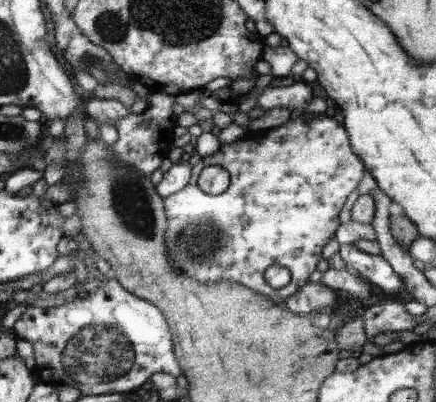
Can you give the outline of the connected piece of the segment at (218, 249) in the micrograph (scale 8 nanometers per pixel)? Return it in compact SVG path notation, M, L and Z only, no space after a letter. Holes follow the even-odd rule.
M326 113L314 114L312 118L307 119L289 119L281 126L260 131L255 134L252 133L233 144L224 144L218 153L202 157L199 163L192 165L191 178L186 188L178 191L178 193L174 195L170 195L165 200L164 204L166 206L168 223L166 243L168 243L167 251L172 251L172 263L176 263L176 267L180 267L180 271L188 271L188 277L192 277L192 279L206 281L206 283L208 283L208 281L230 279L230 281L236 281L236 283L240 283L240 285L244 285L260 295L265 295L272 302L283 303L285 299L288 299L288 296L310 282L310 274L316 269L316 263L323 258L320 251L324 245L330 241L330 238L334 238L333 235L335 234L336 228L341 224L338 215L340 211L342 211L342 207L344 207L348 196L358 188L366 169L362 160L355 154L350 145L349 135L347 134L343 122L334 120L334 118L327 116ZM209 165L219 165L230 174L230 189L220 195L207 195L202 189L197 188L197 178L200 172ZM271 265L282 265L291 271L291 280L288 285L276 289L266 281L264 272Z

